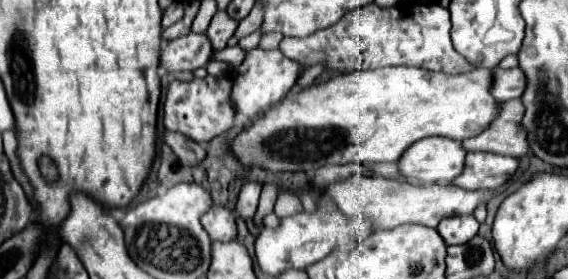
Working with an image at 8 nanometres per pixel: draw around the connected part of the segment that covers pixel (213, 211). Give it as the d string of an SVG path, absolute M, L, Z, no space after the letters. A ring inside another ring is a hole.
M213 204L207 210L207 214L203 214L201 224L207 230L211 240L233 240L237 236L235 216L225 206L215 206Z

